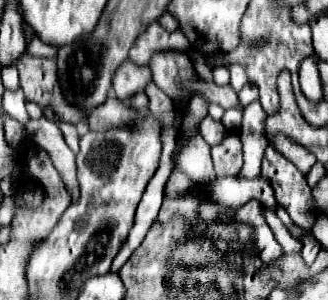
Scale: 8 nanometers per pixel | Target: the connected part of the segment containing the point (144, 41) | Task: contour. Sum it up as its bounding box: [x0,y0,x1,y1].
[129,23,189,65]

